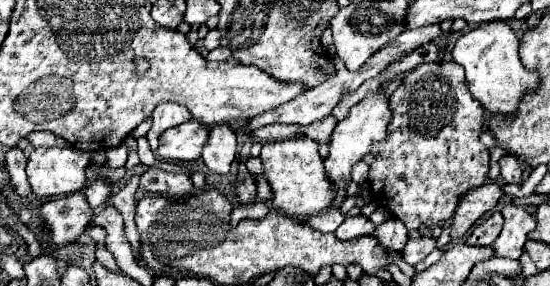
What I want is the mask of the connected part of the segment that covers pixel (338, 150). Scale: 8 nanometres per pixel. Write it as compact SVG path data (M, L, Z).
M383 88L377 90L375 94L367 96L363 102L359 102L357 106L353 106L349 110L349 116L345 120L341 120L331 136L331 144L329 144L329 158L325 160L325 170L327 170L327 176L337 184L339 192L337 192L337 198L335 198L335 204L333 208L341 206L343 200L345 200L345 180L351 178L351 166L355 162L361 160L363 154L369 152L369 146L375 144L375 142L381 142L385 140L387 136L387 124L389 124L389 118L391 118L391 110L389 110L389 100L383 96Z

